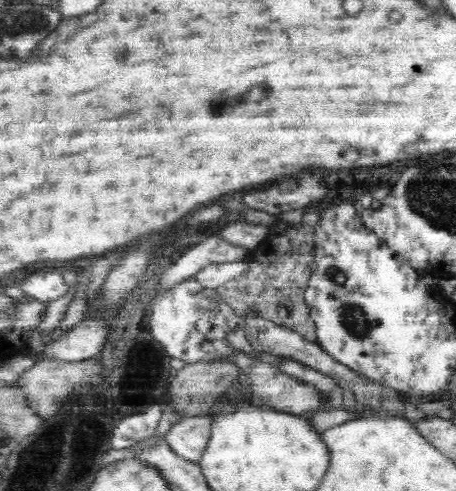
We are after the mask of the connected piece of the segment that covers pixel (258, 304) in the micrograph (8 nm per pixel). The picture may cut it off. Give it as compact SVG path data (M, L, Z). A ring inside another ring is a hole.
M306 211L299 225L288 223L285 230L269 229L268 236L245 255L244 270L236 278L217 288L223 301L229 304L239 317L245 317L248 312L255 310L314 342L315 324L311 321L310 309L305 301L305 290L314 270L314 245L310 240L311 229L316 222L318 213Z

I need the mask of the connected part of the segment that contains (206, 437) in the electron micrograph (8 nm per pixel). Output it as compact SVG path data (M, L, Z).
M208 416L181 418L171 426L166 441L176 454L198 463L212 436L213 420Z

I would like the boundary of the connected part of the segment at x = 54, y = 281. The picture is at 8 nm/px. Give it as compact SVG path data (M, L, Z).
M46 268L42 272L30 274L18 286L24 294L44 302L59 299L67 291L61 272L50 272Z

